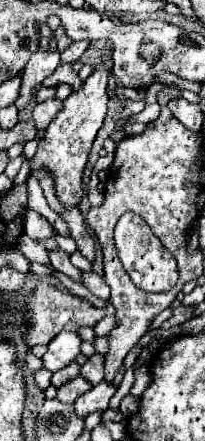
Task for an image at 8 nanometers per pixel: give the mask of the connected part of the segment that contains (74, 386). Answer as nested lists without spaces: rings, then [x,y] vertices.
[[[78,376],[78,378],[70,380],[68,384],[60,386],[60,388],[58,388],[58,396],[56,396],[56,398],[58,398],[60,402],[64,402],[64,404],[72,404],[80,394],[88,392],[90,388],[92,388],[92,384],[90,384],[86,378]]]

